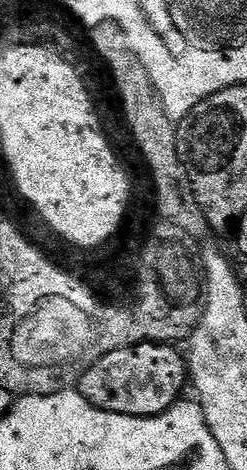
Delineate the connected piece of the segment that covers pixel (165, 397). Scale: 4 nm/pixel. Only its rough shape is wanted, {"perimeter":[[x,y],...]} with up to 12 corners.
{"perimeter":[[168,342],[106,354],[78,390],[104,411],[156,416],[185,395]]}

